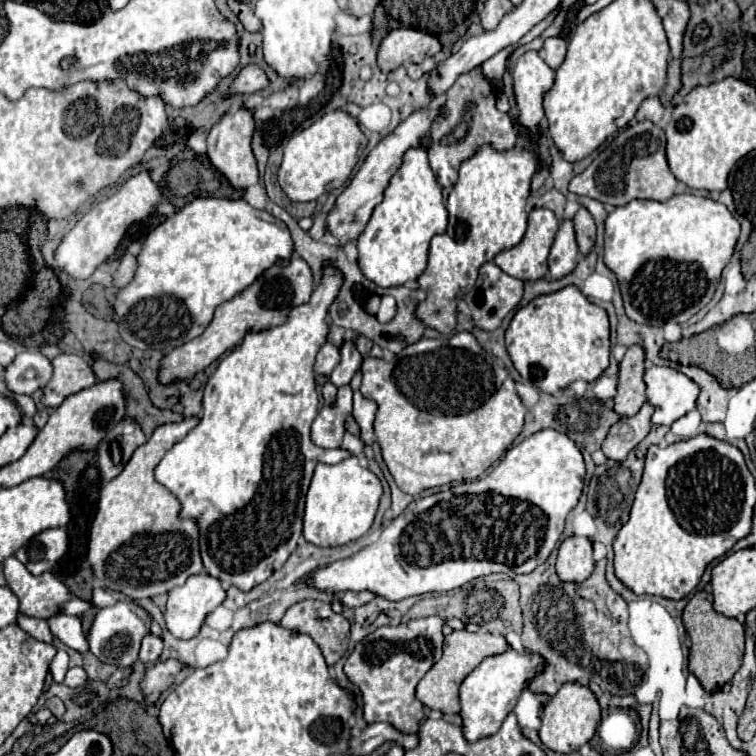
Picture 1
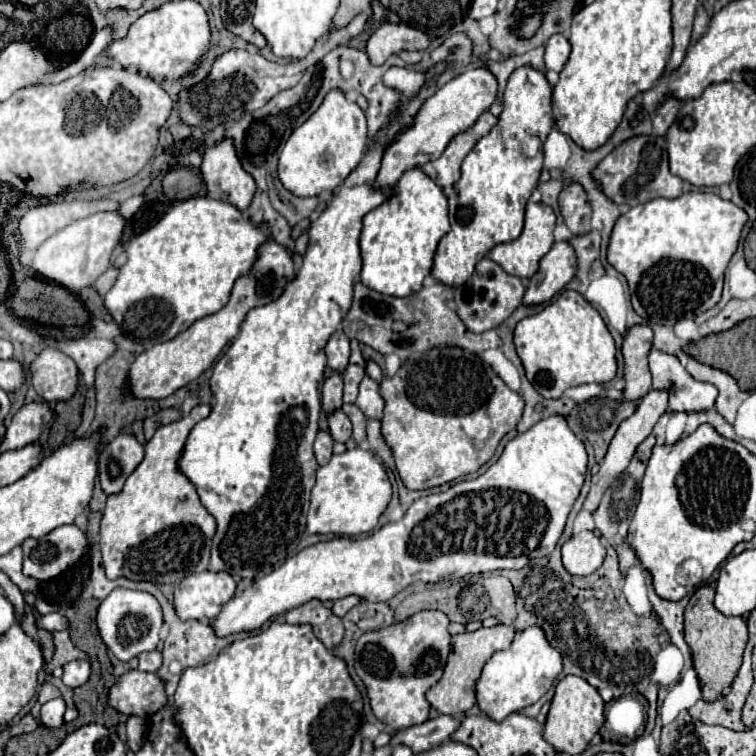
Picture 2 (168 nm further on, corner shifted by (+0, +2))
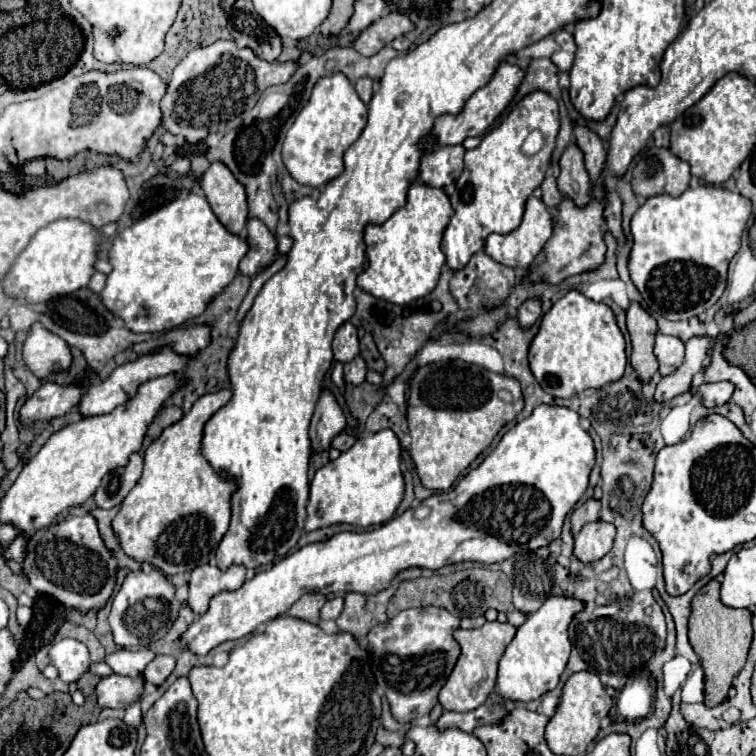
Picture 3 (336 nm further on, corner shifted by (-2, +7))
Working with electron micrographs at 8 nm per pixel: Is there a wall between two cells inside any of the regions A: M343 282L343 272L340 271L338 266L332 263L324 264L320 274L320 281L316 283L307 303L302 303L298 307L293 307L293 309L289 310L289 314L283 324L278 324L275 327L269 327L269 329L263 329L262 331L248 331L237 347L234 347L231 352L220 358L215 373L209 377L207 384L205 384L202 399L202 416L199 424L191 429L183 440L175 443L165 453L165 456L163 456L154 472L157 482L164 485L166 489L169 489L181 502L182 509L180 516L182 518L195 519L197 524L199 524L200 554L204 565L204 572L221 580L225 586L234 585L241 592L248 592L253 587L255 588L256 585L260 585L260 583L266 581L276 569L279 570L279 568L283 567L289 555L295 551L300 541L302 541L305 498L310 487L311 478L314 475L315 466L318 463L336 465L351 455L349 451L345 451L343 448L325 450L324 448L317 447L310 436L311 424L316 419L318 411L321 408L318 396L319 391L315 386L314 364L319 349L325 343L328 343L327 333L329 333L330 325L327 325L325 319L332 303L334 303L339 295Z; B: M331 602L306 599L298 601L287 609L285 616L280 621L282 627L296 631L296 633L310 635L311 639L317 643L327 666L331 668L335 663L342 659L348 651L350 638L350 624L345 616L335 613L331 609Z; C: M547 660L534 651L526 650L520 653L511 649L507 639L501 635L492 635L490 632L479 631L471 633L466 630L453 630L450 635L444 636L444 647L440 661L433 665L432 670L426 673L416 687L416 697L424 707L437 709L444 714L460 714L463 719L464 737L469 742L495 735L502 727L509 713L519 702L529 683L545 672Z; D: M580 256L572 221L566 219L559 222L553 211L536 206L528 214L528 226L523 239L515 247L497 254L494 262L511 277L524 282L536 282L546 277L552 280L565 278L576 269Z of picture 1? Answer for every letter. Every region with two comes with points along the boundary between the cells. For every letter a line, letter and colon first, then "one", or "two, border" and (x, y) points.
A: one
B: one
C: two, border (510, 648), (498, 654), (487, 656), (460, 683), (460, 713)
D: two, border (560, 222), (547, 257), (547, 276)

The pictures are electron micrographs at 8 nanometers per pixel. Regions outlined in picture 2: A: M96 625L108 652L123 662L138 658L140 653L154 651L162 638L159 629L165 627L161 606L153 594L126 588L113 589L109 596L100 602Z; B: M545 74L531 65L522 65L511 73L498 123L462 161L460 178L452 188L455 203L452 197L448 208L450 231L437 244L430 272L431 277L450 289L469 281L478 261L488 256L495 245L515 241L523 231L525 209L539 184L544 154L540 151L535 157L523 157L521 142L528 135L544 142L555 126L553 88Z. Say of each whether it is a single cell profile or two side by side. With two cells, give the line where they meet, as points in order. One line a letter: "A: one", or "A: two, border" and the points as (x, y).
A: one
B: one

